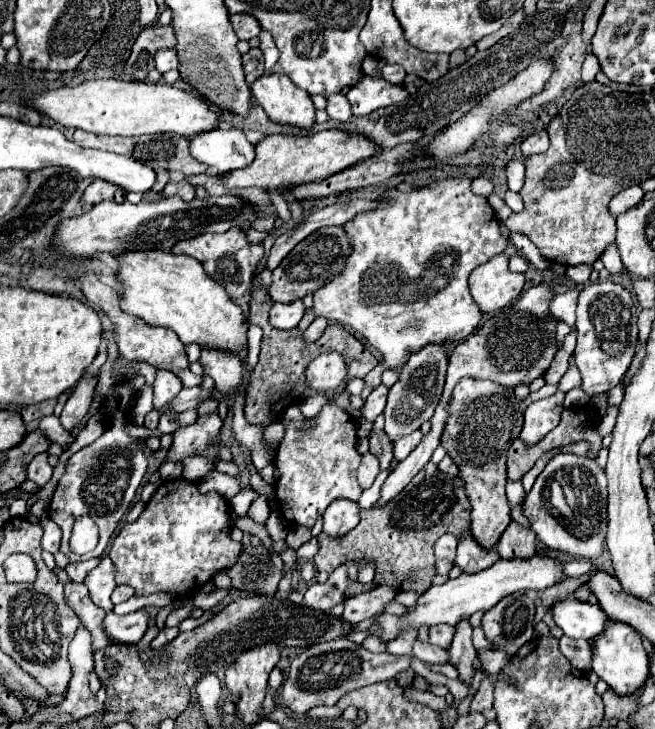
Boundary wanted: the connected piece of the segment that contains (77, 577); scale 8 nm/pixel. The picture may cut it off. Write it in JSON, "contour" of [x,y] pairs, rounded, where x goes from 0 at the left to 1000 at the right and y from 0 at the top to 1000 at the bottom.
{"contour":[[[137,765],[137,768],[128,768],[128,771],[110,771],[110,774],[104,774],[101,787],[107,790],[110,798],[128,798],[134,785],[140,779],[147,779],[150,774],[153,774],[153,765]]]}

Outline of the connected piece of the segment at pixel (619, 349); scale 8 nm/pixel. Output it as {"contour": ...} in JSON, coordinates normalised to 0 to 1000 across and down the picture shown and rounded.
{"contour":[[[910,387],[895,392],[885,401],[882,425],[879,425],[879,450],[882,450],[882,472],[879,472],[879,499],[889,513],[889,532],[901,543],[922,540],[940,527],[947,527],[956,513],[974,475],[974,420],[965,412],[965,403],[934,387]]]}

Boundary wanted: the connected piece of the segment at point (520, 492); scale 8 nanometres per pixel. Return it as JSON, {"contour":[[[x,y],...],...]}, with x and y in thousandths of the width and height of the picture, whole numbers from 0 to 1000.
{"contour":[[[776,658],[776,664],[773,664],[773,680],[776,680],[779,694],[788,694],[788,691],[797,691],[803,675],[800,675],[800,669],[797,669],[794,661],[782,661],[782,658]]]}

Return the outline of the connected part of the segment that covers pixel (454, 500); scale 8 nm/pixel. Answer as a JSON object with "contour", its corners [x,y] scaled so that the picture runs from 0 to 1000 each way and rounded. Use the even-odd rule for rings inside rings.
{"contour":[[[653,634],[632,658],[595,689],[571,700],[553,702],[550,719],[540,730],[522,738],[507,738],[489,733],[489,754],[479,763],[479,776],[485,785],[510,785],[513,776],[537,771],[544,765],[568,765],[574,771],[574,801],[595,801],[605,809],[650,809],[666,790],[663,743],[687,730],[705,738],[705,730],[718,727],[718,689],[708,686],[708,661],[699,653],[684,653],[669,647],[669,642]]]}

